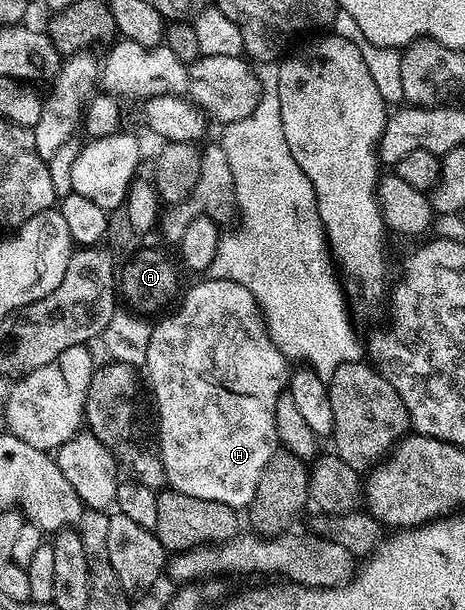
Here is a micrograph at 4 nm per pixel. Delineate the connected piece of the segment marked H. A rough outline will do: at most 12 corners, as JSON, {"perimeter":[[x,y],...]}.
{"perimeter":[[211,277],[153,326],[171,490],[244,509],[290,363]]}

